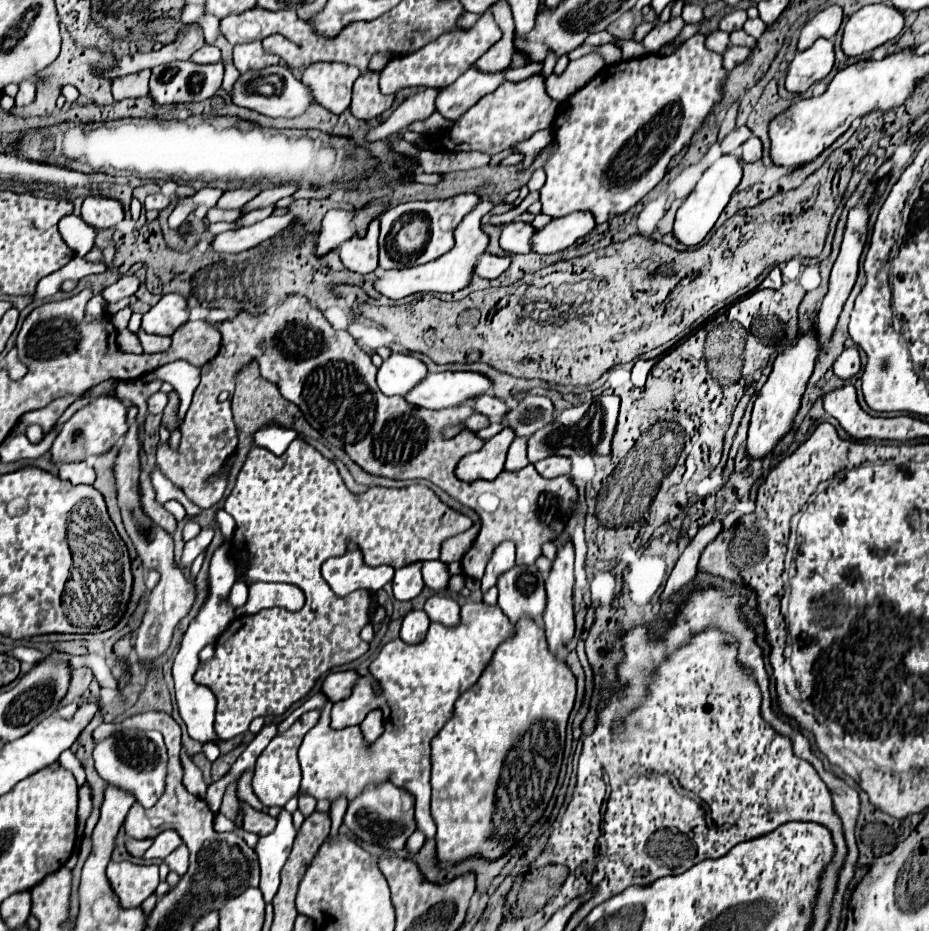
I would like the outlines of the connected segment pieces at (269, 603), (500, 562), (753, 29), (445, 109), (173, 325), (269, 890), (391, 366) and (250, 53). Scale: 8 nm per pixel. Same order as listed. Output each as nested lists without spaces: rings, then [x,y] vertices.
[[[252,584],[250,596],[244,608],[238,608],[236,614],[256,614],[264,608],[286,608],[286,610],[300,610],[304,606],[304,592],[296,584]]]
[[[504,542],[496,548],[496,552],[492,554],[492,558],[486,566],[486,574],[482,578],[482,594],[486,594],[492,586],[496,586],[498,576],[508,572],[514,566],[514,556],[516,556],[516,550],[514,550],[512,542]]]
[[[754,18],[754,20],[746,22],[746,32],[754,38],[760,38],[766,32],[766,28],[768,28],[768,24],[764,24],[760,18]]]
[[[514,52],[512,62],[506,70],[500,72],[482,72],[476,66],[470,66],[456,82],[452,82],[448,88],[444,88],[440,92],[440,96],[436,98],[436,110],[448,118],[448,120],[458,120],[462,114],[466,114],[484,94],[496,90],[506,74],[514,68],[526,66],[530,64],[528,54],[524,52]]]
[[[164,294],[156,306],[142,316],[142,328],[148,334],[174,334],[188,320],[186,300],[180,294]]]
[[[282,810],[278,816],[278,826],[272,834],[262,836],[256,844],[256,852],[260,858],[260,890],[266,902],[272,902],[274,892],[278,890],[278,876],[290,856],[292,844],[296,838],[296,830],[292,826],[292,814]]]
[[[392,354],[378,370],[378,388],[388,396],[406,396],[428,374],[426,364],[410,354]]]
[[[248,42],[234,46],[234,66],[244,74],[250,70],[262,70],[270,64],[278,64],[280,58],[274,54],[266,54],[260,42]]]

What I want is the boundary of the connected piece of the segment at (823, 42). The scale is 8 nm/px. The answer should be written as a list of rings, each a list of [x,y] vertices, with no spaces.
[[[826,38],[816,40],[812,48],[798,52],[790,62],[786,88],[790,92],[806,92],[812,80],[822,80],[830,74],[830,70],[834,68],[834,60],[834,42]]]

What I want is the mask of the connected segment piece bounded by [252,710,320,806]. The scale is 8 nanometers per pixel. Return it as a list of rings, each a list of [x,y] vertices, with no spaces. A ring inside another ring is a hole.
[[[318,710],[304,712],[284,734],[276,734],[270,740],[270,744],[264,748],[264,752],[258,756],[254,778],[252,778],[252,788],[254,788],[256,796],[264,802],[264,806],[284,806],[292,796],[296,796],[298,786],[300,786],[300,778],[302,778],[300,762],[298,762],[298,748],[302,744],[304,734],[310,728],[314,728],[318,720],[320,720]]]

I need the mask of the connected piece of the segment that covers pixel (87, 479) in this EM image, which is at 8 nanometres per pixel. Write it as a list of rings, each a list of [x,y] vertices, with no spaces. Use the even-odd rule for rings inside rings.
[[[84,460],[82,462],[62,462],[60,472],[64,480],[70,480],[72,484],[92,484],[94,482],[94,468],[90,468]]]

